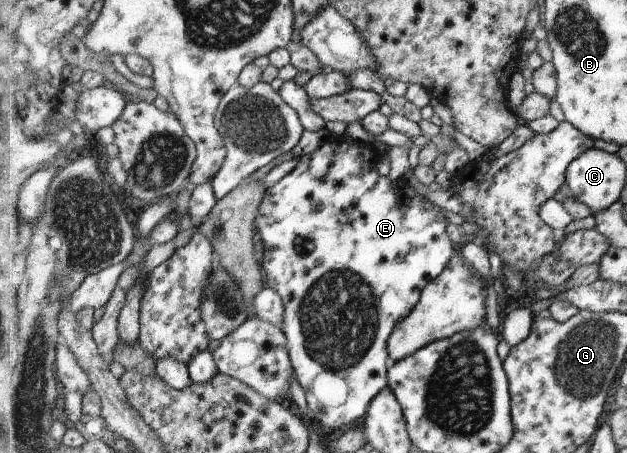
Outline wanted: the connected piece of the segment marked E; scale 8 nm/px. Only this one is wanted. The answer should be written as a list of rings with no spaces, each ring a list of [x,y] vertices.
[[[341,136],[336,140],[327,140],[315,152],[301,156],[293,172],[287,174],[285,178],[281,178],[275,186],[266,189],[254,222],[256,231],[261,235],[263,248],[265,248],[263,263],[260,264],[262,273],[265,274],[265,284],[279,293],[285,306],[282,330],[288,338],[292,367],[297,374],[299,383],[305,390],[307,404],[311,410],[310,419],[319,422],[323,429],[331,435],[342,433],[349,426],[357,424],[357,420],[361,420],[368,412],[373,398],[388,386],[388,370],[391,368],[389,337],[392,336],[396,325],[407,318],[408,314],[416,308],[423,288],[444,272],[445,266],[449,264],[449,260],[453,258],[453,252],[455,252],[453,242],[445,234],[447,232],[447,218],[439,218],[439,216],[445,216],[443,209],[435,206],[434,202],[427,200],[424,196],[417,194],[417,191],[405,179],[391,182],[389,178],[381,176],[371,166],[375,166],[375,162],[363,160],[363,156],[359,156],[359,142],[353,142],[353,138]]]

